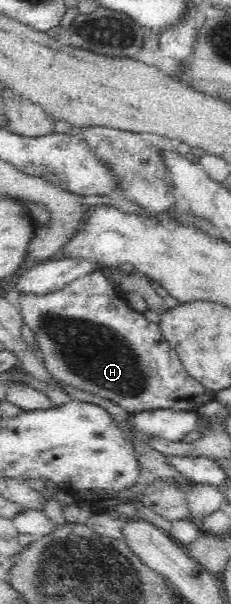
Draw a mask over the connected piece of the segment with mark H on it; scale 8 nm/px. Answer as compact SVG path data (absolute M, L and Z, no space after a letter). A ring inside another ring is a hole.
M101 268L77 278L63 290L49 295L19 293L18 300L23 323L30 331L29 338L41 353L49 374L59 382L107 398L132 414L161 408L195 412L205 402L213 400L214 392L205 389L185 371L175 350L163 339L159 326L147 322L143 313L131 309L124 293L112 286Z

